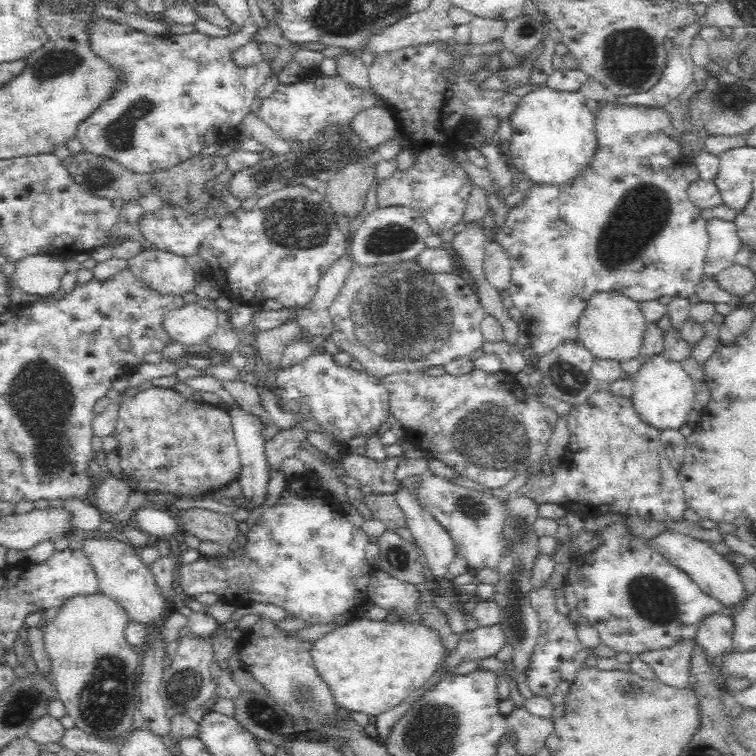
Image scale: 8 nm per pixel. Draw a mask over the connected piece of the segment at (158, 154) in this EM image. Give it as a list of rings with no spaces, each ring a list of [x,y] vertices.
[[[98,18],[89,30],[92,51],[113,65],[122,67],[124,79],[122,88],[114,98],[100,104],[98,110],[77,127],[76,137],[84,151],[109,158],[136,175],[168,171],[187,158],[200,155],[206,146],[219,145],[226,138],[234,138],[238,134],[239,124],[251,112],[250,105],[257,97],[260,86],[270,76],[268,62],[241,67],[232,59],[236,49],[254,40],[254,34],[258,33],[258,24],[252,18],[236,34],[221,38],[197,31],[189,34],[169,33],[153,38],[105,18]]]

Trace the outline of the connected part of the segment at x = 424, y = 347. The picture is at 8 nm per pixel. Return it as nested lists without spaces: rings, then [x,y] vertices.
[[[417,261],[414,262],[399,262],[394,264],[376,264],[374,266],[358,266],[353,264],[344,286],[340,289],[336,300],[332,302],[329,306],[329,315],[334,321],[334,326],[331,334],[329,335],[330,339],[340,348],[342,351],[346,351],[356,358],[358,362],[364,366],[365,372],[372,377],[378,378],[380,380],[384,379],[386,376],[392,374],[401,374],[401,373],[416,373],[424,372],[429,369],[431,366],[440,366],[443,367],[450,363],[451,360],[456,360],[458,356],[468,356],[478,350],[484,344],[484,337],[481,333],[481,320],[484,320],[485,310],[481,305],[480,297],[474,292],[472,288],[473,284],[464,280],[462,276],[458,274],[436,274],[434,272],[428,272],[424,270]]]

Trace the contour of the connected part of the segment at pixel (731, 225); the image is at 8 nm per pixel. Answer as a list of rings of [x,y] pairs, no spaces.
[[[713,217],[707,220],[706,228],[709,245],[705,256],[703,274],[712,277],[734,264],[736,254],[742,247],[742,243],[737,235],[735,222]]]

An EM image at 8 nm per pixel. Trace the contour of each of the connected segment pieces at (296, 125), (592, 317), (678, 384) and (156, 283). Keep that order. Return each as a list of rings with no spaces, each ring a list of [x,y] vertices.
[[[323,74],[296,83],[280,83],[274,92],[262,100],[255,115],[265,122],[278,137],[301,144],[316,138],[319,130],[328,125],[348,127],[359,112],[374,107],[376,95],[350,86],[338,74],[328,78]]]
[[[600,291],[592,294],[587,302],[587,307],[580,315],[577,339],[583,342],[592,355],[601,359],[621,361],[627,358],[636,358],[639,356],[647,324],[638,301],[616,291]]]
[[[661,354],[646,358],[643,362],[642,369],[636,376],[631,377],[634,389],[631,400],[636,415],[640,417],[641,422],[648,424],[648,427],[657,429],[659,432],[664,430],[680,431],[693,410],[694,381],[679,363],[670,362],[662,358]]]
[[[156,249],[143,250],[129,258],[127,268],[154,292],[178,295],[194,290],[195,270],[182,256]]]

